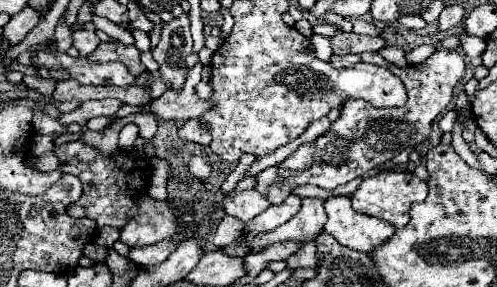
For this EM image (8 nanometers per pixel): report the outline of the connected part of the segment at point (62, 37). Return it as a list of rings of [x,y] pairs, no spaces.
[[[61,16],[55,28],[54,40],[56,48],[59,52],[67,53],[72,46],[73,38],[70,27],[64,24],[63,16]]]

